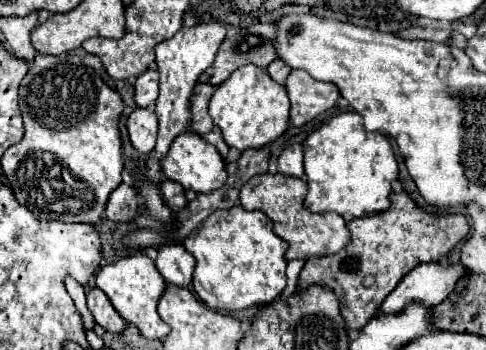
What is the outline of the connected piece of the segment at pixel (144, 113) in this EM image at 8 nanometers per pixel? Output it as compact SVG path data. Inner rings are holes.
M135 108L127 120L127 130L133 146L141 152L151 152L157 142L157 116L153 108Z

